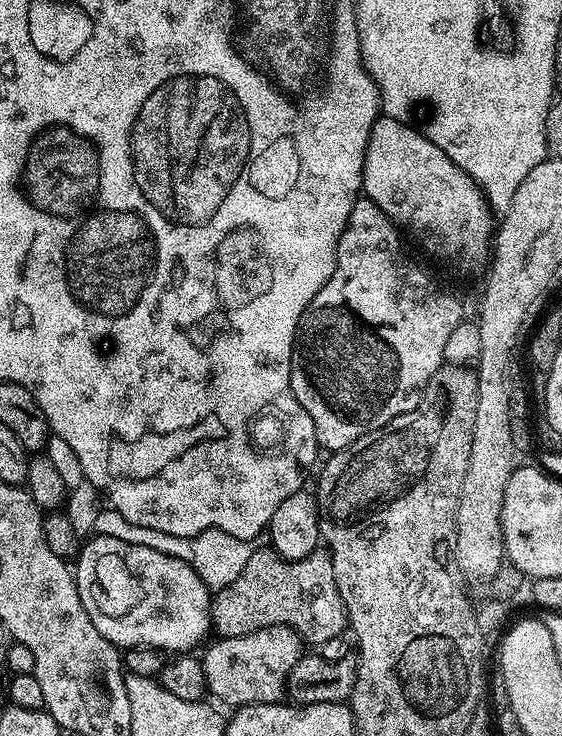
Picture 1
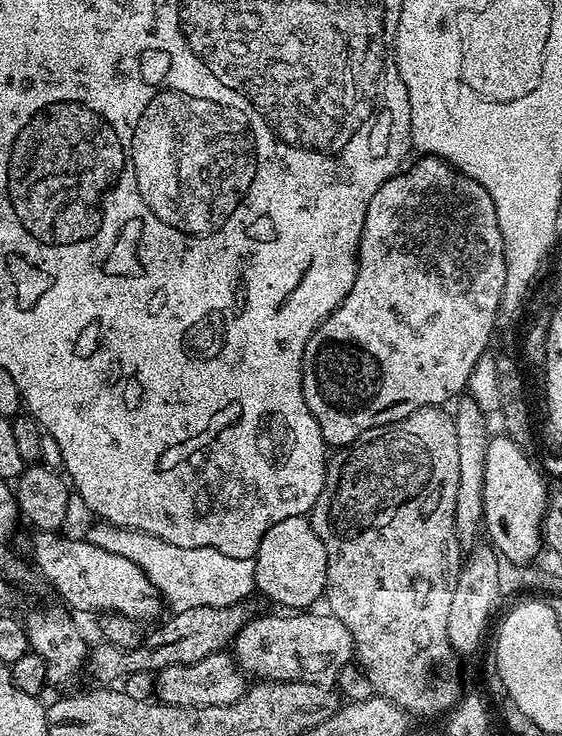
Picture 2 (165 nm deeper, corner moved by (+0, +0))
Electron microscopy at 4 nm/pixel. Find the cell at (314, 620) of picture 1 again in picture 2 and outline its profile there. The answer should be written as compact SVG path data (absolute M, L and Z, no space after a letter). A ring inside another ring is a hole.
M198 606L194 610L182 610L169 615L170 618L165 624L157 623L155 625L157 628L153 632L151 629L145 635L142 646L134 646L134 650L118 650L109 644L97 643L97 648L95 645L88 653L87 667L90 669L90 676L92 672L97 685L112 686L121 678L139 671L159 674L164 668L175 664L202 662L202 658L225 651L235 641L237 632L246 622L244 610L240 606L230 608Z

